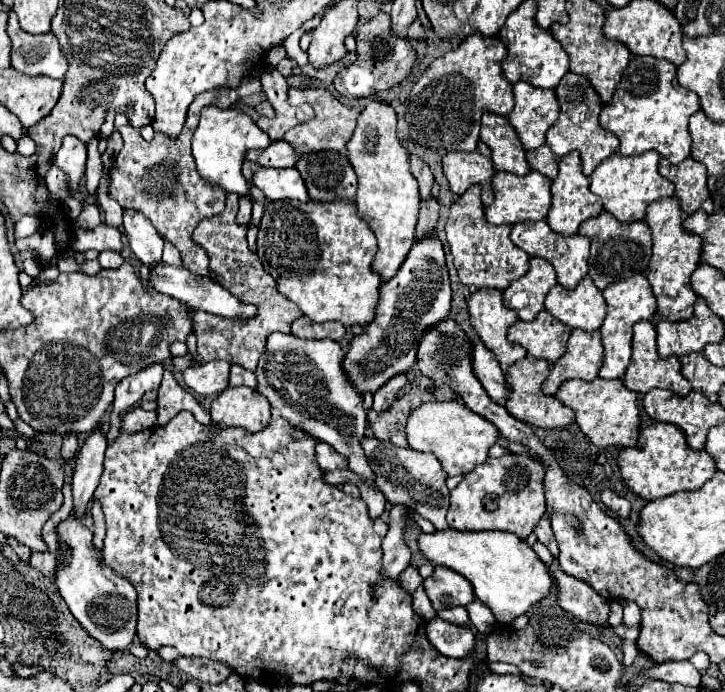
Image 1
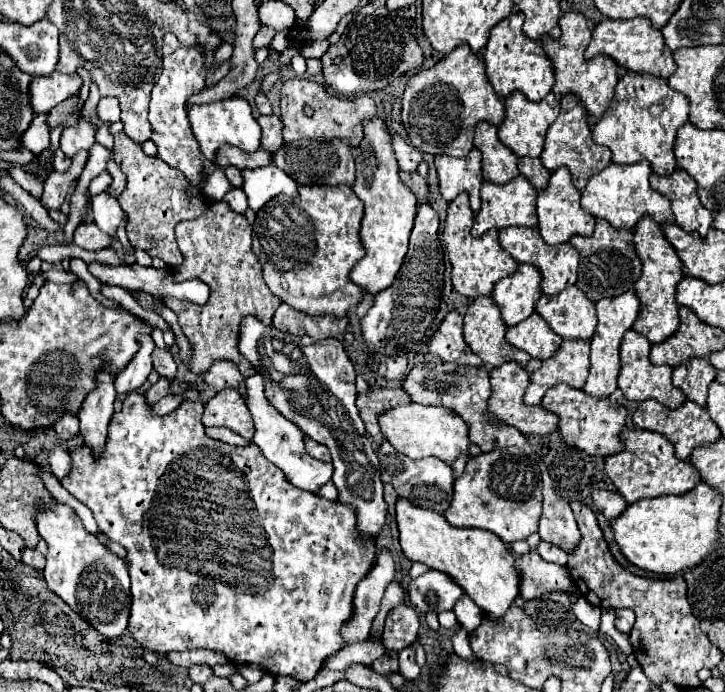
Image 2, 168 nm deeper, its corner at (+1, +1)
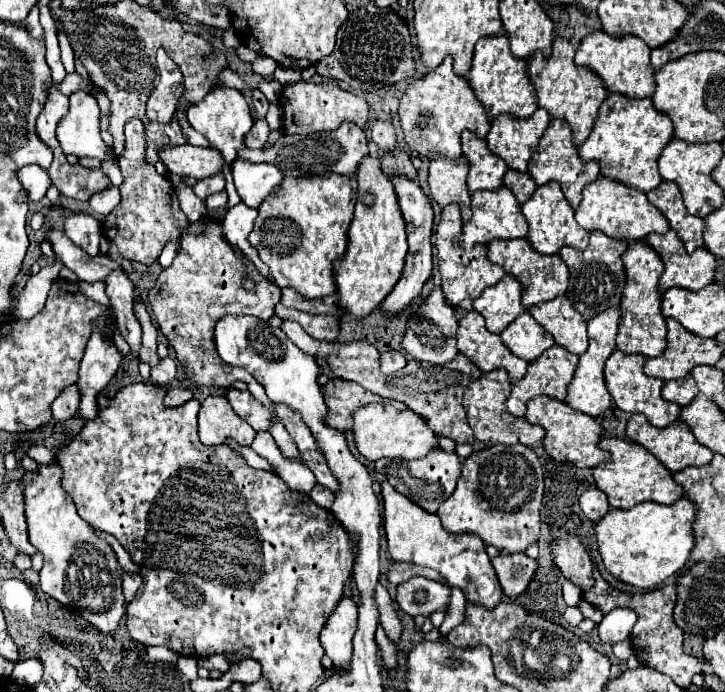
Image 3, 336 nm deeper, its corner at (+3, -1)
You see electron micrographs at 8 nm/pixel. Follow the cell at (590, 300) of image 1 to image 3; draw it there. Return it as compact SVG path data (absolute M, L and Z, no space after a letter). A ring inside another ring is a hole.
M567 296L539 302L529 308L529 314L533 314L533 318L555 338L555 344L567 348L577 356L587 350L587 322L577 310L573 310L573 304Z

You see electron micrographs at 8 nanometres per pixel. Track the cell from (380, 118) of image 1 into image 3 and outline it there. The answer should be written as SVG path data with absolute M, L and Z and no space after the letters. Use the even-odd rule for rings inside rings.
M365 156L357 170L357 206L349 228L349 248L343 260L335 262L335 284L339 306L355 318L367 316L377 308L401 278L407 254L405 220L399 208L393 182L381 170L379 156Z

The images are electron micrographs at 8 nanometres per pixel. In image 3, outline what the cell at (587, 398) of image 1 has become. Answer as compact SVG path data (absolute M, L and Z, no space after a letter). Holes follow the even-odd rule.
M537 396L527 402L527 414L525 418L531 424L539 424L545 428L543 446L551 454L553 460L565 460L581 468L593 468L609 458L607 450L599 448L599 440L603 436L603 424L601 418L593 418L589 414L573 410L569 404L555 400L551 396Z

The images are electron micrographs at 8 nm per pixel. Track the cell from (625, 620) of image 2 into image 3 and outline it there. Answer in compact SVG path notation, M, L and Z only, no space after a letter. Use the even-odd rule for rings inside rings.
M617 608L603 616L603 620L597 624L597 634L601 642L607 642L607 644L627 640L635 620L637 620L637 614L633 614L633 610Z

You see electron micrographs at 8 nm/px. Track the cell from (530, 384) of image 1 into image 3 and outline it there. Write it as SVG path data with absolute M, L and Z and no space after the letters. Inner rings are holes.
M503 368L493 370L483 374L477 382L469 384L465 394L463 394L463 406L467 410L467 422L475 432L475 438L483 444L483 446L491 446L491 444L525 444L525 446L533 446L537 442L543 440L545 430L541 430L541 426L525 422L525 418L517 418L513 414L507 412L505 400L511 394L511 380L507 376L507 372Z

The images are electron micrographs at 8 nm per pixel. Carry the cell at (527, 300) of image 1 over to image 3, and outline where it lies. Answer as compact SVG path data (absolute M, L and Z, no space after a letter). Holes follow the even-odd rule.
M505 274L495 286L483 290L483 294L473 302L473 308L485 316L487 330L501 334L517 316L525 312L521 302L521 282Z

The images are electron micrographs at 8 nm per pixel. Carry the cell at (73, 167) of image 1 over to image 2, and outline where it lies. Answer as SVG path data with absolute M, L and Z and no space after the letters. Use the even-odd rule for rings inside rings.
M79 116L77 124L63 130L61 150L67 156L77 154L79 150L89 150L95 144L95 134L97 134L97 126L93 122L89 122L85 116Z

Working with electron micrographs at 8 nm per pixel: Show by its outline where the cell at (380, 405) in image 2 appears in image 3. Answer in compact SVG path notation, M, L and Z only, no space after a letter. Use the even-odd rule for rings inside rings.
M331 380L329 384L323 386L325 392L325 402L329 406L329 426L337 430L351 432L353 430L353 414L371 402L379 402L381 398L363 390L363 386L357 386L355 382L347 380Z

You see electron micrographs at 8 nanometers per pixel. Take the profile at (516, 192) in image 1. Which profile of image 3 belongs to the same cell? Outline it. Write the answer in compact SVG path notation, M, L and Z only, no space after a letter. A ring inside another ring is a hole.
M505 186L497 188L495 192L491 190L481 190L481 192L473 192L471 194L471 210L473 210L473 218L463 226L463 234L461 234L461 246L471 248L477 242L491 242L493 238L501 238L501 240L511 240L511 238L525 238L529 224L525 220L525 216L521 214L521 204L517 202L517 198L513 196L511 190L507 190Z

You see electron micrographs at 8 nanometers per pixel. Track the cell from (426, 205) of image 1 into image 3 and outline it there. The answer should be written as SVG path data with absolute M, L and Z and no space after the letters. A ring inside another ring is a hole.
M401 152L401 154L383 154L381 156L381 166L387 176L403 176L409 180L417 178L417 170L411 164L411 158Z

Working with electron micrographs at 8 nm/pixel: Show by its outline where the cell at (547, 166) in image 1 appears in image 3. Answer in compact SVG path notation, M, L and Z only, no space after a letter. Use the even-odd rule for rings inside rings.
M507 170L505 178L503 178L503 184L513 190L513 194L517 196L519 204L523 204L525 200L531 198L531 194L537 190L537 184L535 180L531 178L529 172L517 172L517 170Z

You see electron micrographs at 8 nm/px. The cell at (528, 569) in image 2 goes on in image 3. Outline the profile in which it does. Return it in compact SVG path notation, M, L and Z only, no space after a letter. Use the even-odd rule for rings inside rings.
M525 552L501 554L501 556L493 558L491 562L497 572L499 584L509 598L517 598L519 594L523 594L527 590L527 586L531 584L533 576L537 572L537 566L539 566L537 560L529 558Z

